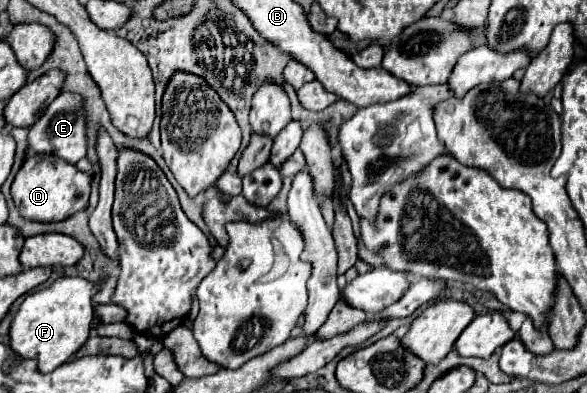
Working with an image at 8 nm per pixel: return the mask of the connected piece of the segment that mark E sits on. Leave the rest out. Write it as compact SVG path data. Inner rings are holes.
M60 93L40 115L40 119L30 127L28 149L36 155L54 155L68 163L78 163L86 155L86 135L84 135L84 115L80 111L80 97L74 93Z

